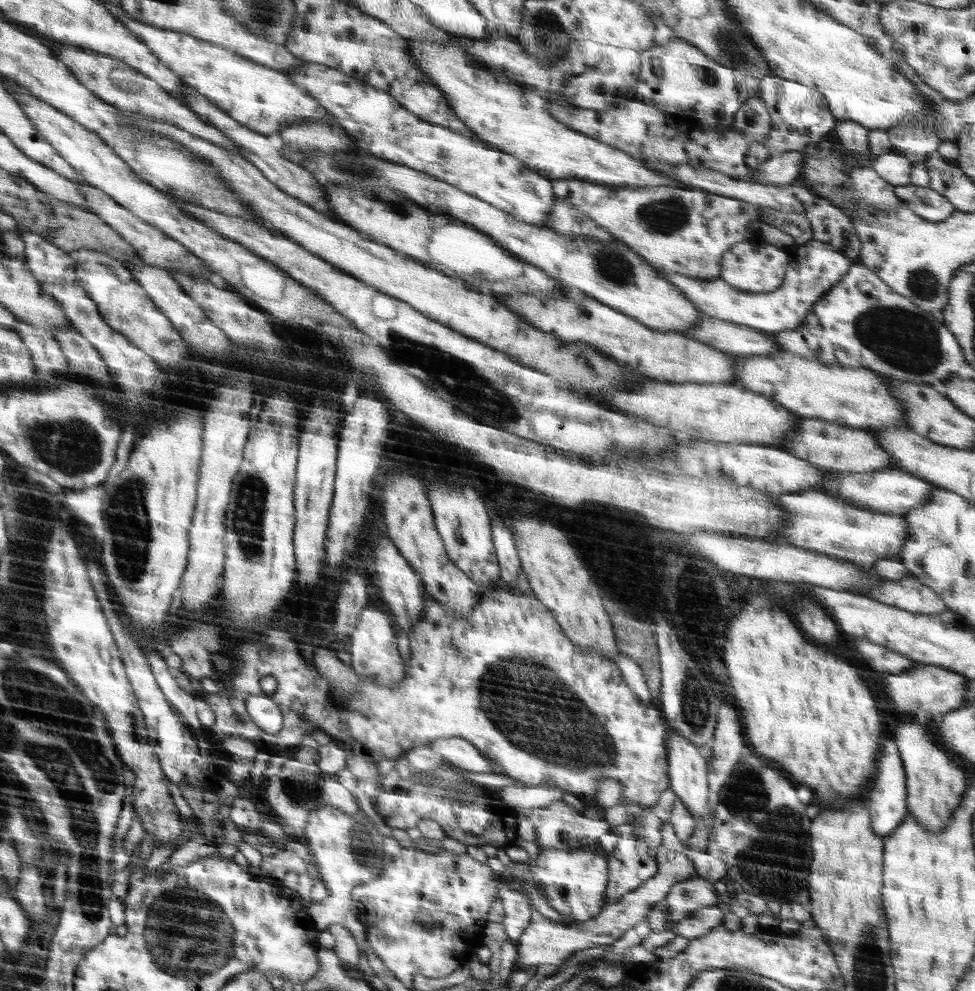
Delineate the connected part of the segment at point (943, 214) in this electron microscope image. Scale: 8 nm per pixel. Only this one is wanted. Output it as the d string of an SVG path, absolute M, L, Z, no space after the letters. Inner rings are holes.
M908 183L904 186L895 187L898 198L914 211L930 222L946 220L956 210L955 206L933 188L916 186Z

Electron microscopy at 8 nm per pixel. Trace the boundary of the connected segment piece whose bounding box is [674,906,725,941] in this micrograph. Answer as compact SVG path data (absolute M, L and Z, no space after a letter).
M704 906L684 921L678 921L674 932L686 936L688 940L706 935L710 930L721 926L725 908L723 906Z

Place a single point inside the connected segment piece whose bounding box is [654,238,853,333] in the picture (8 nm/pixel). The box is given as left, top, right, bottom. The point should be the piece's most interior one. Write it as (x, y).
(814, 267)

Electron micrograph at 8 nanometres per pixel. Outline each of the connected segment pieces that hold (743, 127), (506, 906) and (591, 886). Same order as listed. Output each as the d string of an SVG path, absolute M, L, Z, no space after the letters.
M758 95L746 100L734 118L733 127L736 130L760 143L771 130L770 113Z
M500 875L496 877L496 888L500 894L503 912L503 927L509 939L513 943L519 941L520 935L524 932L530 922L530 902L522 893L512 890L506 884L503 884Z
M600 842L596 847L588 845L574 852L566 849L540 850L536 860L530 862L530 878L536 890L544 896L548 906L571 918L571 923L586 922L596 918L602 911L602 900L609 887L609 854L602 851Z

